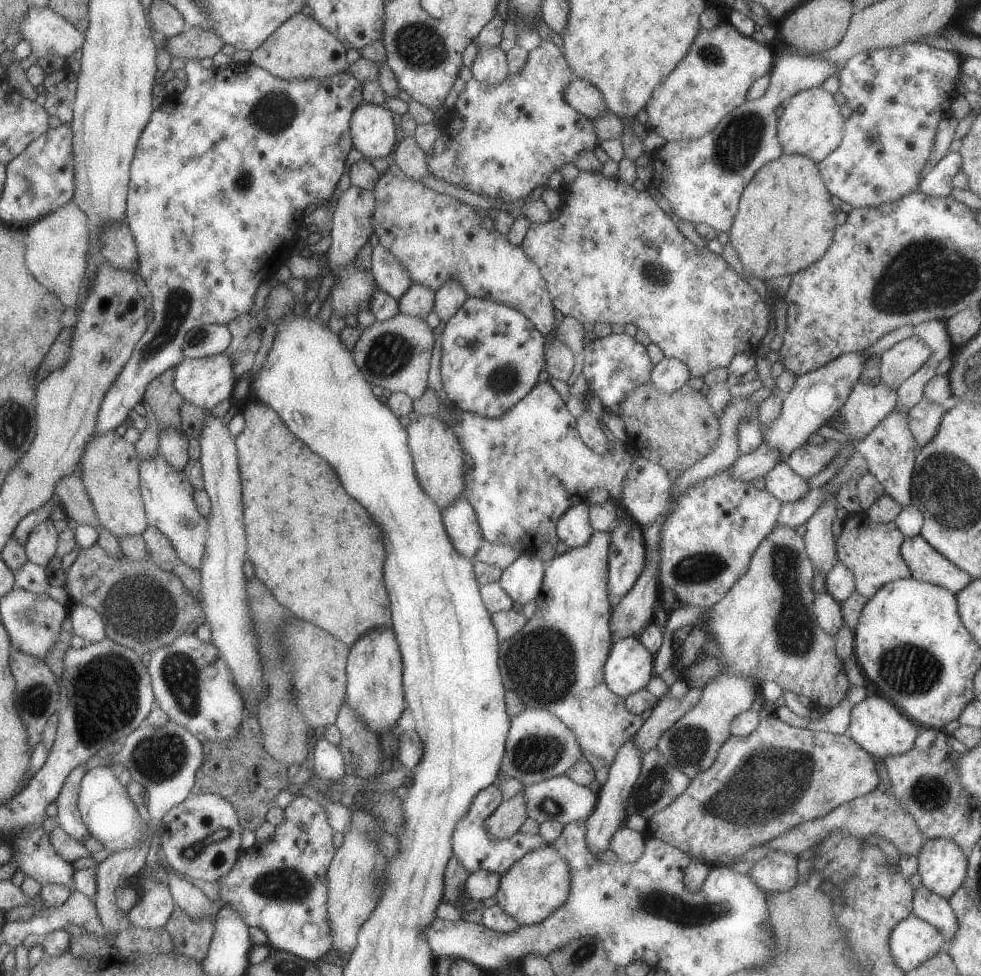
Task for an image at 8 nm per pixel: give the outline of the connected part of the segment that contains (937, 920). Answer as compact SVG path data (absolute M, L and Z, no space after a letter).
M920 885L912 892L912 913L932 924L943 935L942 948L945 950L958 923L947 899Z

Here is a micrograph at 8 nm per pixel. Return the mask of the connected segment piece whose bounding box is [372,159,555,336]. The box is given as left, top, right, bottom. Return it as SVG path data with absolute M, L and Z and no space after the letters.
M389 159L387 170L380 174L380 177L377 179L372 191L374 192L375 201L373 229L378 238L378 244L387 250L387 252L393 254L396 260L399 261L399 264L404 268L413 285L421 285L422 287L427 287L429 290L435 292L445 281L455 281L456 283L459 283L459 286L462 286L462 289L468 297L491 300L494 303L499 303L517 310L517 312L523 314L523 316L525 316L525 318L527 318L527 320L529 320L529 322L531 322L531 324L543 336L554 331L553 322L555 322L555 316L553 316L553 305L539 269L533 264L533 262L531 262L530 258L527 258L523 249L520 246L511 244L502 232L499 232L497 229L486 230L483 228L483 226L481 226L482 218L479 215L480 210L463 203L463 201L460 201L459 199L455 199L453 196L441 194L435 190L425 187L420 181L416 181L415 179L408 177L406 174L403 174L391 159Z

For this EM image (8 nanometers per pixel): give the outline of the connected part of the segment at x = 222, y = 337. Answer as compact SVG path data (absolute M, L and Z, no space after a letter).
M199 324L185 333L181 350L185 359L203 358L223 353L229 343L225 324Z

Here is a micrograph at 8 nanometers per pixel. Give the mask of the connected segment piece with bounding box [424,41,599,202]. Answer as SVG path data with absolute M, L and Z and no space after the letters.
M541 41L537 48L528 52L528 57L519 72L509 72L509 74L496 85L488 85L471 77L470 80L465 83L463 90L457 93L457 99L453 108L453 114L455 114L455 116L451 116L451 118L447 120L444 130L440 131L430 151L424 155L428 172L435 178L441 178L441 180L449 182L449 184L455 184L455 186L460 186L465 190L469 190L469 192L475 192L475 194L479 194L479 196L483 196L484 198L488 196L504 202L513 202L519 200L519 198L525 199L534 188L539 188L543 185L547 186L547 178L549 178L551 172L555 170L558 171L563 164L571 164L571 162L574 164L577 154L587 151L593 152L593 149L599 145L593 123L587 117L578 113L574 108L571 108L564 99L564 90L575 78L576 76L572 73L571 67L567 64L564 54L551 41Z

